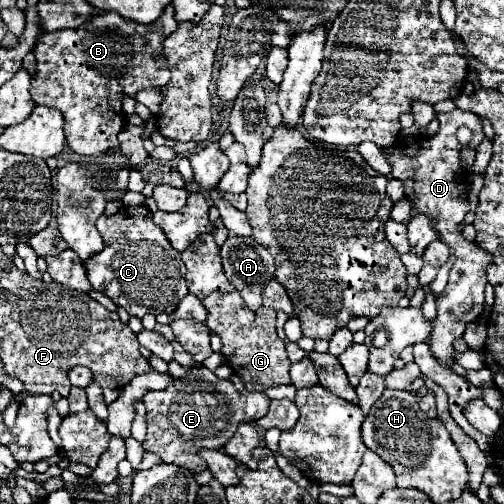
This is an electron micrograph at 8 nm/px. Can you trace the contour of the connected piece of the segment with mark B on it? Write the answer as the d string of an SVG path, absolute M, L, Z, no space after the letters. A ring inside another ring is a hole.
M168 5L164 13L146 29L146 25L138 25L134 21L122 19L114 11L100 13L92 17L92 21L86 21L84 25L76 29L60 29L56 33L44 33L36 45L36 73L32 75L32 101L36 105L46 105L58 109L66 123L64 123L64 135L66 145L78 153L78 155L100 155L110 149L118 149L118 133L126 127L126 117L122 109L122 95L136 97L142 89L152 87L164 87L170 81L170 71L166 67L164 55L162 55L162 39L168 37L178 27L174 19L174 7Z

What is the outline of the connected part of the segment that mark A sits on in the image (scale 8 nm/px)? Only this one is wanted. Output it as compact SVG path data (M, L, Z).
M230 235L226 239L226 243L220 247L220 251L222 251L222 265L224 265L224 273L226 273L228 281L242 295L246 307L250 311L258 311L262 307L260 293L262 293L264 285L274 279L274 271L276 271L274 257L268 253L266 247L258 245L252 237L236 237L236 235Z

